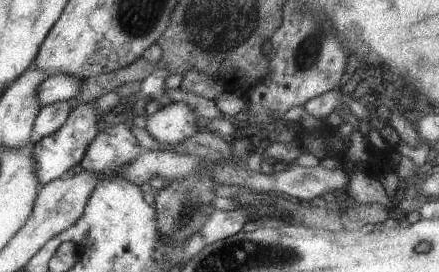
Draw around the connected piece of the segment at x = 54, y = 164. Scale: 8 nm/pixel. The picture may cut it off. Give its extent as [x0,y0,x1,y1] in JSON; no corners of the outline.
[33,100,100,186]

